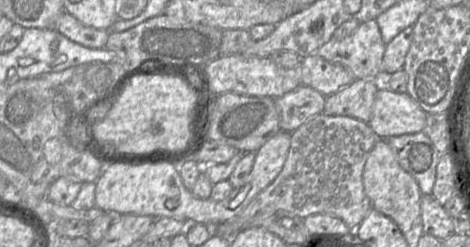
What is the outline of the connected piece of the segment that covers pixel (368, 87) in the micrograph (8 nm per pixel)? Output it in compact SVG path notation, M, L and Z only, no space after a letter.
M355 79L347 87L327 96L323 113L369 122L378 90L379 84L373 79Z

